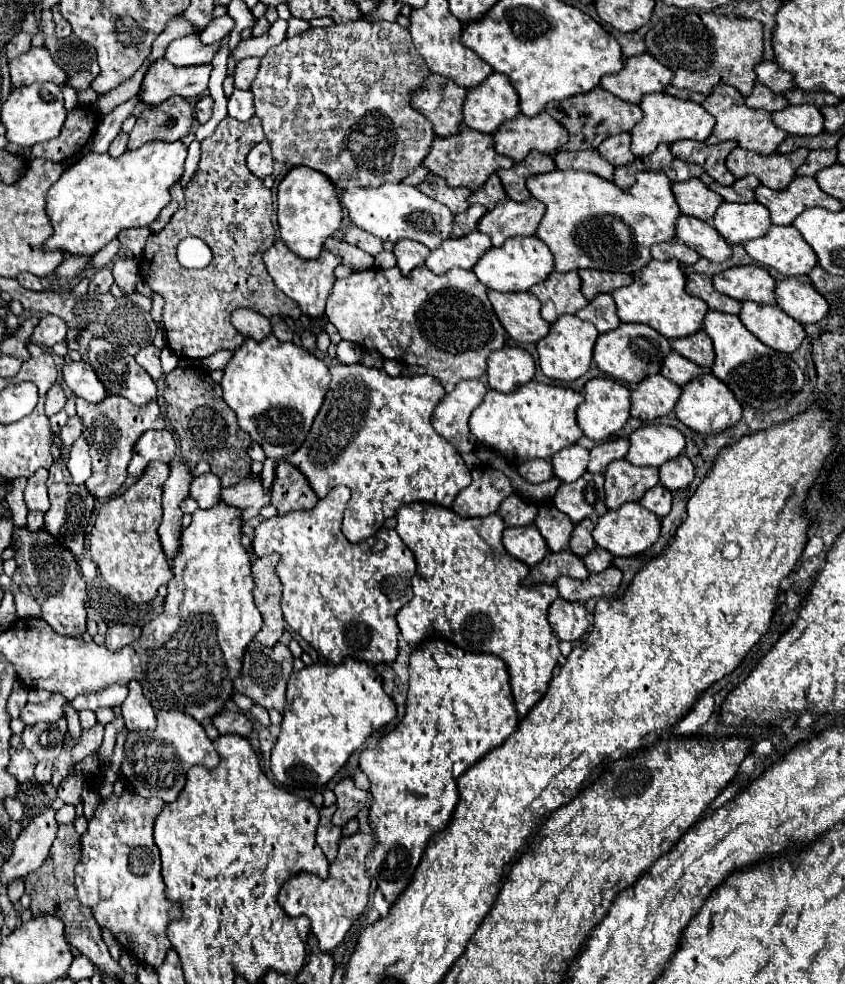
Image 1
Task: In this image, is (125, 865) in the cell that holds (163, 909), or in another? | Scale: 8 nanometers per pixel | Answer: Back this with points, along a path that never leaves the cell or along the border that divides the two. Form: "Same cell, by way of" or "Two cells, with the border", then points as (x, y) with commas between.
Same cell, by way of (162, 907), (146, 907), (126, 876)

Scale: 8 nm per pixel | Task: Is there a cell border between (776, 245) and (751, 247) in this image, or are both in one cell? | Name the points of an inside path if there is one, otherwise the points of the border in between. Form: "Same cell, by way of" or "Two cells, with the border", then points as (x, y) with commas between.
Same cell, by way of (759, 244)

